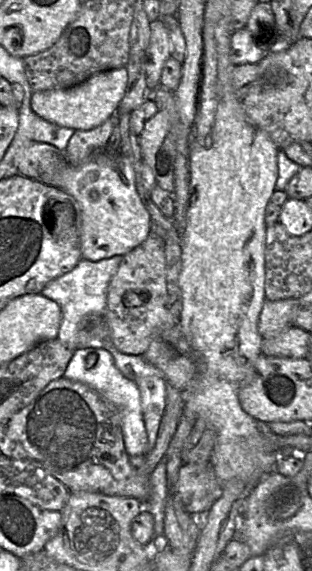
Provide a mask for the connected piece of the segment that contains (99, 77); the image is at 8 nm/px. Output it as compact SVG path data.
M125 67L99 72L71 88L34 92L31 108L36 115L58 126L75 131L90 130L98 127L117 112L127 82L128 73Z

